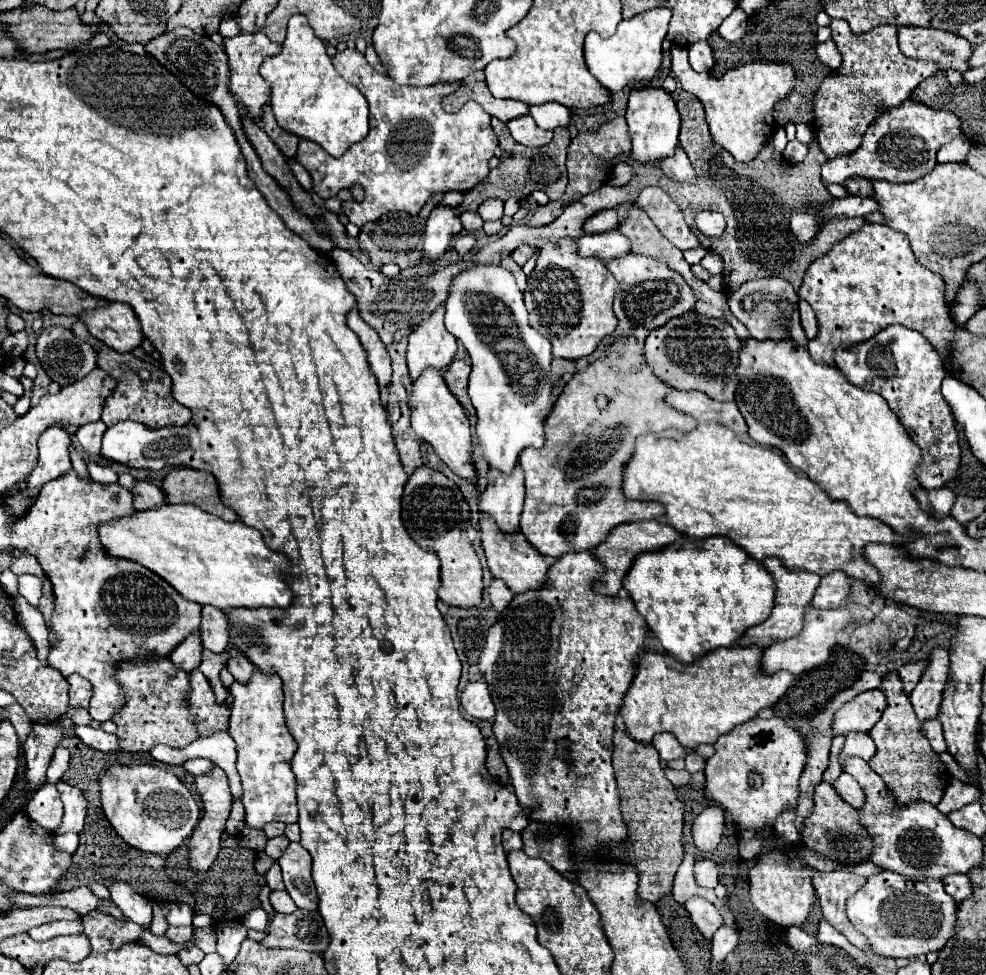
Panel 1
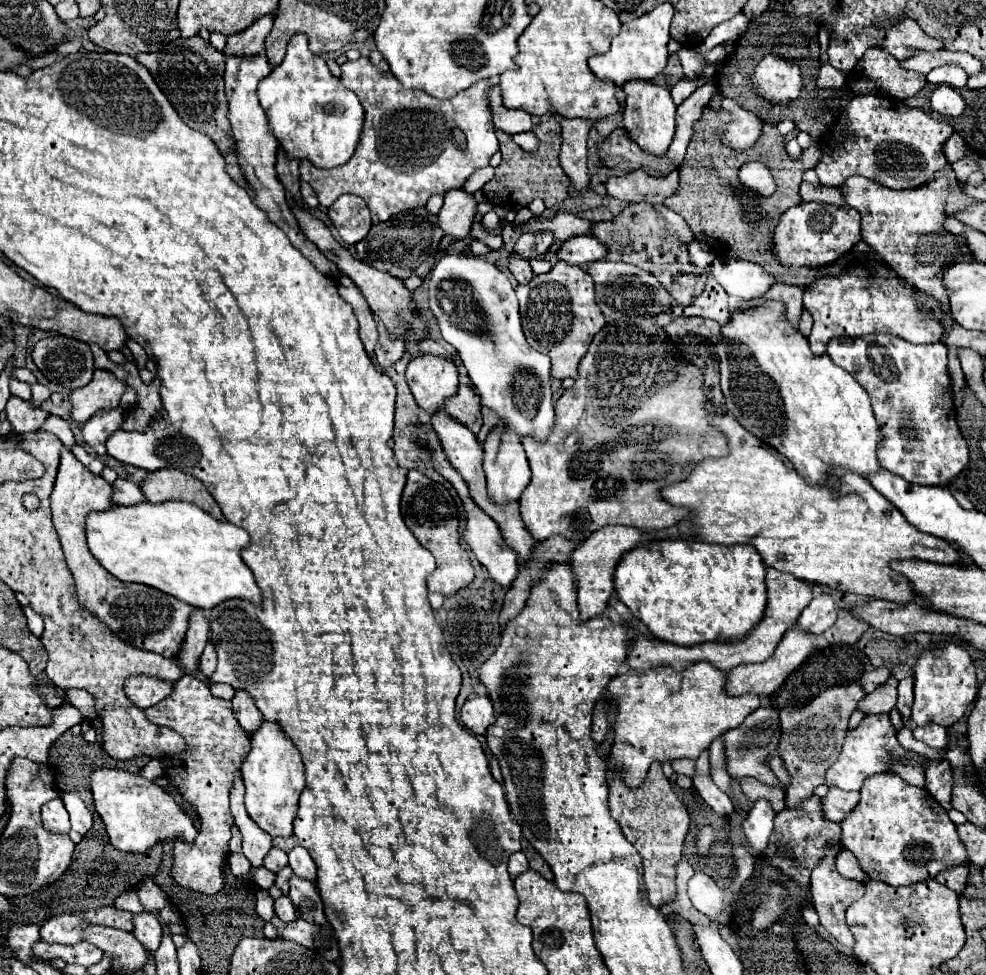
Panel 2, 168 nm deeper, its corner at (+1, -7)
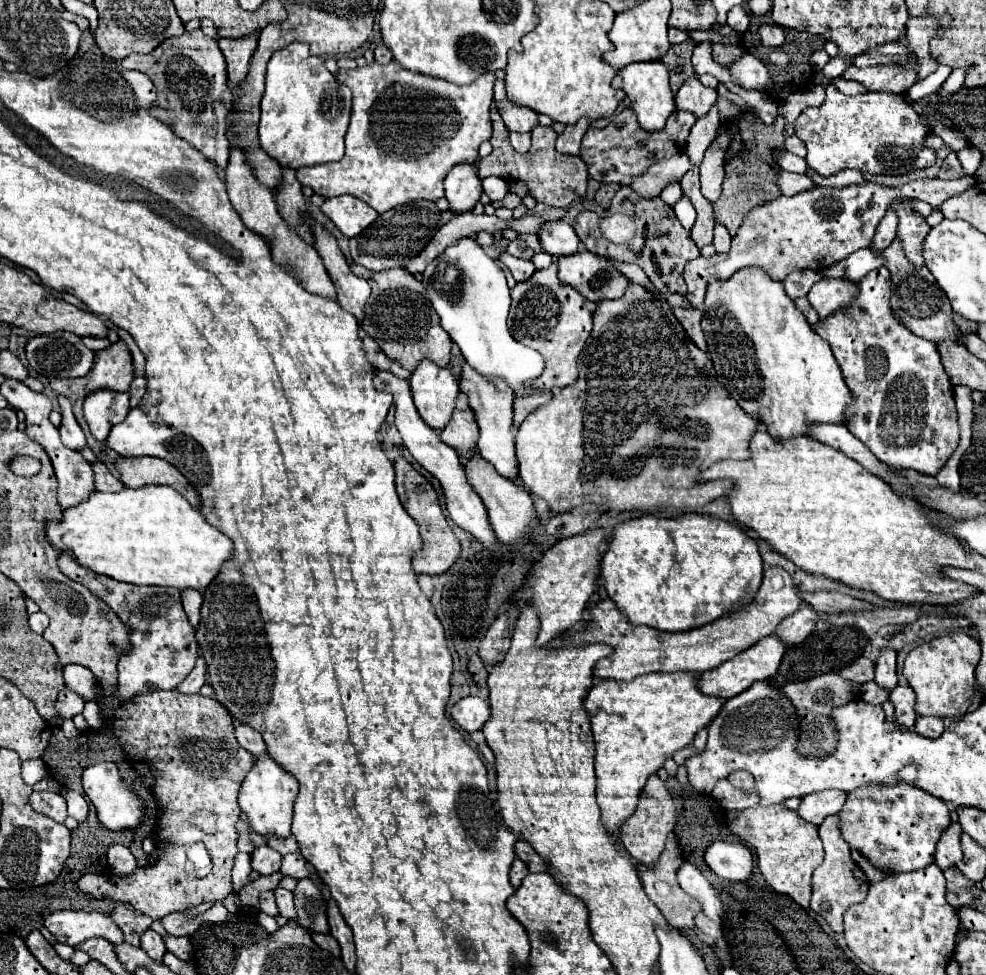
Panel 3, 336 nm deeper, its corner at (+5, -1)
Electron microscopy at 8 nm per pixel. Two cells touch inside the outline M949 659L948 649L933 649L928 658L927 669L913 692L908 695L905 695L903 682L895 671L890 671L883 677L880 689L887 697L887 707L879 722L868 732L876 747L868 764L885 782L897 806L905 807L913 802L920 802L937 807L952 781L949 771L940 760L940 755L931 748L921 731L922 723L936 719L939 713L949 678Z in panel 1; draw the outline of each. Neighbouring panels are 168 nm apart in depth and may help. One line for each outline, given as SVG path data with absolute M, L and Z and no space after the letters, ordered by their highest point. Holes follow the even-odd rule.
M937 647L933 649L928 658L928 665L923 672L917 686L911 694L909 701L921 723L936 719L942 702L946 682L949 678L948 649Z
M895 671L888 672L883 677L880 689L887 697L887 707L879 722L868 732L876 747L868 764L885 782L897 806L920 802L937 807L952 777L941 762L940 755L923 735L922 723L917 719L908 695L905 695L899 675Z

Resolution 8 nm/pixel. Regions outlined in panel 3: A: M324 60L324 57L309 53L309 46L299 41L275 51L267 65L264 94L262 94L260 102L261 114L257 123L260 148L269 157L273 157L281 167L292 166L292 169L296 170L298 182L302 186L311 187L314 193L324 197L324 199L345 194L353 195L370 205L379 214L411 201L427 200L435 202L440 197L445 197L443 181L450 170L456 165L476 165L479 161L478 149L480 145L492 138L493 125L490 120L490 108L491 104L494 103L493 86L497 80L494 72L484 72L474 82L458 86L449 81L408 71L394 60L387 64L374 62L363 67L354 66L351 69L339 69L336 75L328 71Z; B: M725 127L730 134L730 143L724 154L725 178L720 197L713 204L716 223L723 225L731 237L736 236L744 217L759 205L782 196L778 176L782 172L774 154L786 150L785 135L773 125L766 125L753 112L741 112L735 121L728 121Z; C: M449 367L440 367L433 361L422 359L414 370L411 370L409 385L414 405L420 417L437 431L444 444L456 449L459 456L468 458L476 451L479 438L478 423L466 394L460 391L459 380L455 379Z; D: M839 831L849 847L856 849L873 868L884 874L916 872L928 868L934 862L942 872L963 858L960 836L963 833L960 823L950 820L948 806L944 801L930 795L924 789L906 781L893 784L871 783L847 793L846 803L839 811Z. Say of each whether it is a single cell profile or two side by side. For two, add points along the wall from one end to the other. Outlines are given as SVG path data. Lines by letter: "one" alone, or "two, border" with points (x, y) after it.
A: two, border (335, 75), (349, 89), (352, 100), (344, 153), (339, 160), (300, 166), (296, 170)
B: one
C: two, border (460, 391), (454, 401), (451, 416), (437, 432)
D: two, border (952, 822), (943, 831), (936, 843), (933, 861)

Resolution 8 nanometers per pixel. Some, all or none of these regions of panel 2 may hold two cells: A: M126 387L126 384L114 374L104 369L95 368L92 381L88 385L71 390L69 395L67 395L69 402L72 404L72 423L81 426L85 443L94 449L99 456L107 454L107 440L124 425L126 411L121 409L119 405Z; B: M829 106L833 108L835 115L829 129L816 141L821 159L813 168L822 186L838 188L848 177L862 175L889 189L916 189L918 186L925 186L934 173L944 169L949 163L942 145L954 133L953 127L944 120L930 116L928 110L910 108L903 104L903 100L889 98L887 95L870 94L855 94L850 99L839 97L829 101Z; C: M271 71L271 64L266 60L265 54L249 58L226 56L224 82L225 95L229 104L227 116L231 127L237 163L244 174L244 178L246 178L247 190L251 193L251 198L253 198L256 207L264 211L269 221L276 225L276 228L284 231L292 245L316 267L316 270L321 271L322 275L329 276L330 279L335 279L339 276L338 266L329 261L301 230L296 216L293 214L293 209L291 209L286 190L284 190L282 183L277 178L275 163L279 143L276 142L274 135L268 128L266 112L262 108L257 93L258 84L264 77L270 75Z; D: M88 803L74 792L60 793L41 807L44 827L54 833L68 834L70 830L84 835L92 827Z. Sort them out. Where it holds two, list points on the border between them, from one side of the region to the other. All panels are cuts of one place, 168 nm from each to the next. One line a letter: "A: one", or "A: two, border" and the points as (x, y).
A: two, border (118, 406), (112, 409), (100, 410), (80, 425)
B: one
C: one
D: two, border (59, 795), (67, 810), (71, 829)

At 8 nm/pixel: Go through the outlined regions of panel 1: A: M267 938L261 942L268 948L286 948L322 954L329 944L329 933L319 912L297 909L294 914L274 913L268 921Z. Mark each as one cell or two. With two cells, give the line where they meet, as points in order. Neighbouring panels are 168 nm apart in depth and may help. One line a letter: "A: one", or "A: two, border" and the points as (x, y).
A: one

